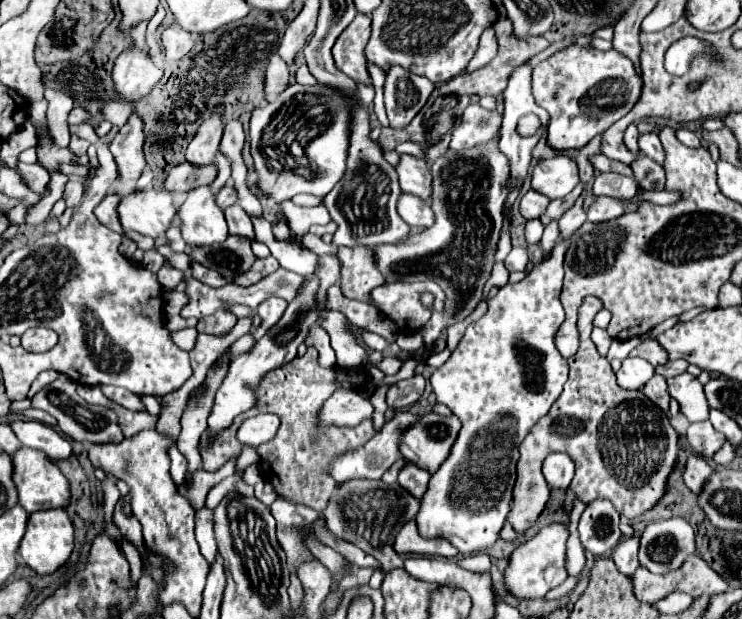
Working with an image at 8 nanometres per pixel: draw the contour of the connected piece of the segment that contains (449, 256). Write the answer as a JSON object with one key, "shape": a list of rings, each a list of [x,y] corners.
{"shape":[[[497,142],[483,148],[469,148],[463,152],[449,150],[443,158],[435,160],[433,172],[433,202],[431,208],[437,222],[423,232],[411,232],[409,238],[397,244],[383,244],[373,248],[375,264],[383,274],[385,282],[437,282],[447,300],[445,310],[433,314],[431,320],[421,328],[425,342],[439,338],[443,328],[455,322],[463,322],[473,314],[477,304],[483,300],[483,288],[493,270],[493,256],[503,218],[503,202],[507,198],[505,182],[509,178],[509,160],[499,150]]]}

